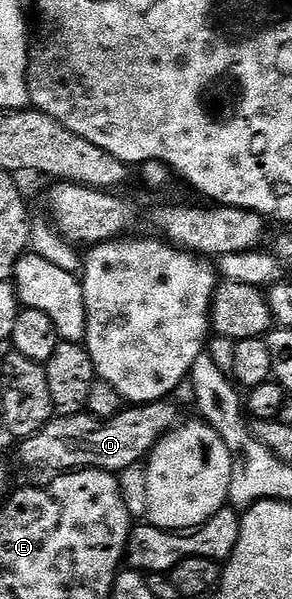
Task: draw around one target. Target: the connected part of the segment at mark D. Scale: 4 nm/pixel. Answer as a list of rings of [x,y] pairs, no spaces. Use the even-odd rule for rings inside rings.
[[[170,398],[152,403],[124,406],[112,419],[98,419],[90,413],[59,415],[19,446],[19,459],[27,467],[48,467],[51,473],[80,469],[118,473],[129,465],[143,463],[151,450],[180,422],[179,407]]]

